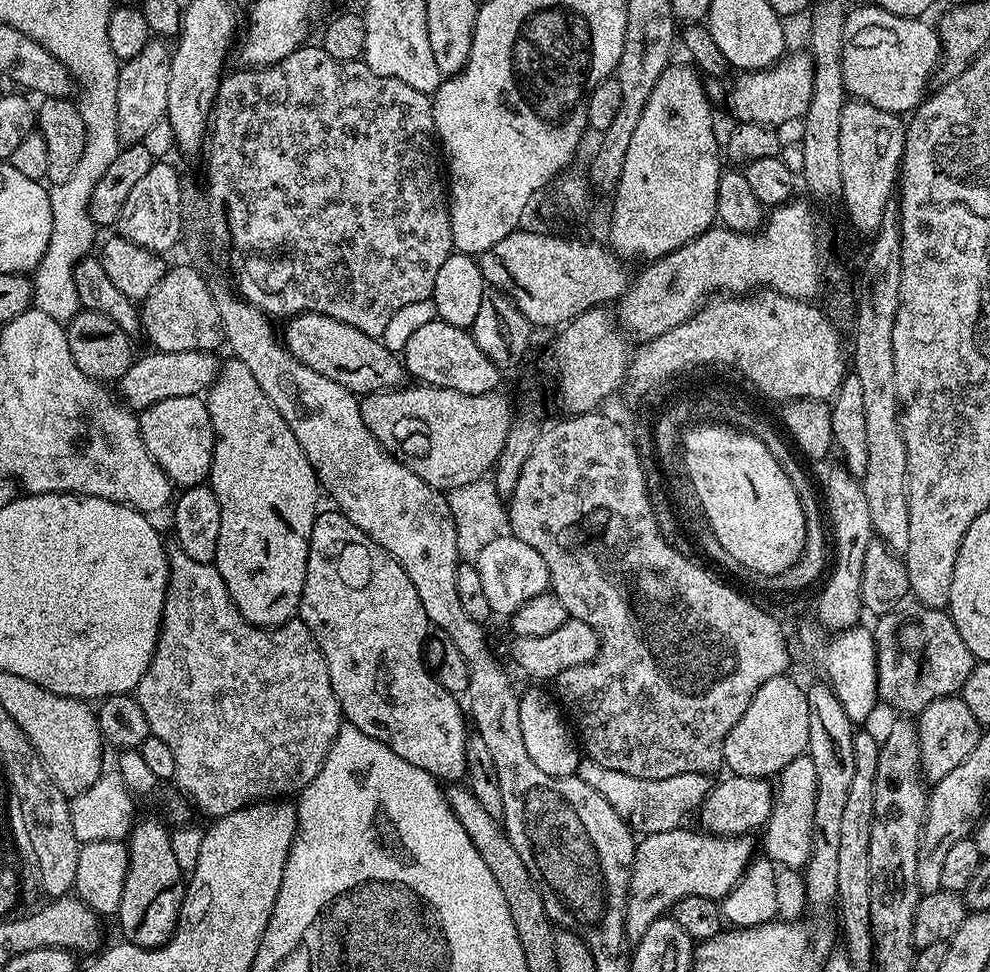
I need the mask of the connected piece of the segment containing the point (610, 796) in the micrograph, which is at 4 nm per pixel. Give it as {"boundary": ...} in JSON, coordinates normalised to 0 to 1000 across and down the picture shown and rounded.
{"boundary":[[[593,780],[587,781],[586,787],[582,789],[582,797],[592,805],[592,809],[596,809],[596,813],[604,813],[604,817],[608,817],[608,821],[620,829],[622,836],[646,858],[688,851],[692,847],[691,838],[698,831],[699,834],[706,832],[721,810],[720,799],[709,794],[681,796],[681,800],[672,802],[649,802],[628,796],[628,792],[612,792],[612,788]]]}

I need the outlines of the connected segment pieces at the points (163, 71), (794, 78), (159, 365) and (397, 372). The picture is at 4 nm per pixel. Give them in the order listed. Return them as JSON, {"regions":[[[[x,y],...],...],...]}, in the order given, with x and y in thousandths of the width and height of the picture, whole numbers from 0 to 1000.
{"regions":[[[[162,39],[151,41],[133,62],[124,63],[119,76],[119,130],[122,149],[140,148],[144,145],[152,130],[156,126],[167,122],[168,96],[172,88],[172,64],[174,63],[174,49],[166,46]]],[[[815,52],[800,53],[788,59],[777,70],[764,74],[747,74],[744,82],[734,92],[733,111],[739,114],[740,124],[748,128],[789,130],[799,123],[807,124],[818,109],[822,93],[820,59]]],[[[159,362],[134,369],[131,381],[119,392],[119,407],[128,419],[144,422],[156,418],[156,414],[168,414],[168,409],[188,409],[209,404],[218,392],[223,371],[217,370],[214,362]]],[[[305,321],[302,325],[294,326],[288,333],[291,334],[288,335],[287,342],[285,337],[287,357],[293,364],[297,364],[297,368],[301,368],[301,372],[305,372],[305,377],[313,377],[313,381],[321,381],[321,385],[325,385],[325,389],[333,389],[333,393],[341,393],[341,397],[361,405],[390,403],[405,398],[405,367],[401,363],[395,362],[388,355],[387,349],[366,344],[366,340],[362,340],[349,331],[341,331],[337,327],[326,325],[324,321]]]]}

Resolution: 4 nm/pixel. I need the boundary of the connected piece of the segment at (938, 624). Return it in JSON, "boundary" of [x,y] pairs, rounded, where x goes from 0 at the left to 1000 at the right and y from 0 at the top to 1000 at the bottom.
{"boundary":[[[924,624],[918,630],[896,630],[883,645],[887,716],[909,735],[928,735],[939,722],[967,715],[984,684],[982,671],[955,627]]]}

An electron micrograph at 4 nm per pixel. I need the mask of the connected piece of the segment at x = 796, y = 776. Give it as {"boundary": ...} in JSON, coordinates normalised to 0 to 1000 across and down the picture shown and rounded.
{"boundary":[[[814,776],[802,780],[786,796],[786,803],[782,811],[782,826],[780,836],[776,847],[770,853],[772,859],[772,877],[771,880],[779,885],[785,891],[793,893],[811,894],[820,879],[820,847],[822,846],[822,835],[824,833],[824,793],[822,784]]]}

